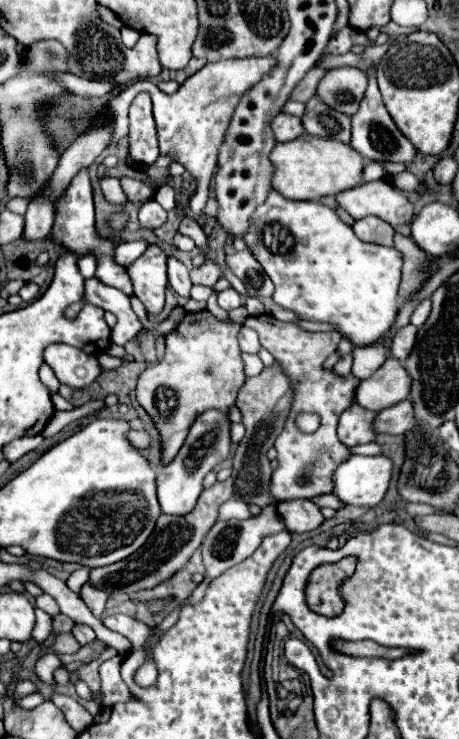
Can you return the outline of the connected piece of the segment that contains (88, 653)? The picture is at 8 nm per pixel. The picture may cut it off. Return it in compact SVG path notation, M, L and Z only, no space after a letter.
M95 639L91 643L82 646L76 654L60 655L60 659L62 659L62 665L72 663L73 661L91 662L98 659L106 648L107 645L104 642Z

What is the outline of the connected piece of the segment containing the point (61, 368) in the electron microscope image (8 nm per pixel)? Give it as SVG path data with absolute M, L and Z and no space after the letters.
M50 345L44 351L44 361L52 367L60 383L72 389L88 387L100 375L100 367L92 355L86 355L84 351L70 345Z

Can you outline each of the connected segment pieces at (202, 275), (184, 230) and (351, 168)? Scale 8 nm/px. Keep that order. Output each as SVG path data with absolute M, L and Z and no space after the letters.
M204 261L200 267L190 271L190 277L192 277L192 283L196 283L196 285L210 285L212 287L218 281L218 277L222 275L220 271L222 269L216 261Z
M182 219L182 221L180 221L180 227L178 227L178 233L192 237L200 249L206 247L206 241L208 241L208 239L206 239L206 235L202 233L202 229L200 229L200 225L198 225L196 221L192 221L192 219Z
M303 133L296 141L276 143L268 159L272 159L272 167L276 167L272 175L272 189L288 199L318 201L320 197L356 187L362 181L364 159L360 153L356 153L350 145L308 133Z

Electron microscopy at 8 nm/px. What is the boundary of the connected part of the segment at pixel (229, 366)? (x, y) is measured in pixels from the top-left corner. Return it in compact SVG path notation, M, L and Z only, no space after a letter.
M208 309L198 313L186 313L182 321L168 335L164 335L166 353L162 361L144 369L138 377L136 397L140 405L152 415L152 421L162 435L162 463L168 463L172 461L172 457L176 457L192 423L198 415L202 415L202 411L216 409L228 415L230 407L234 407L236 391L246 381L236 341L238 333L238 323L220 321Z

